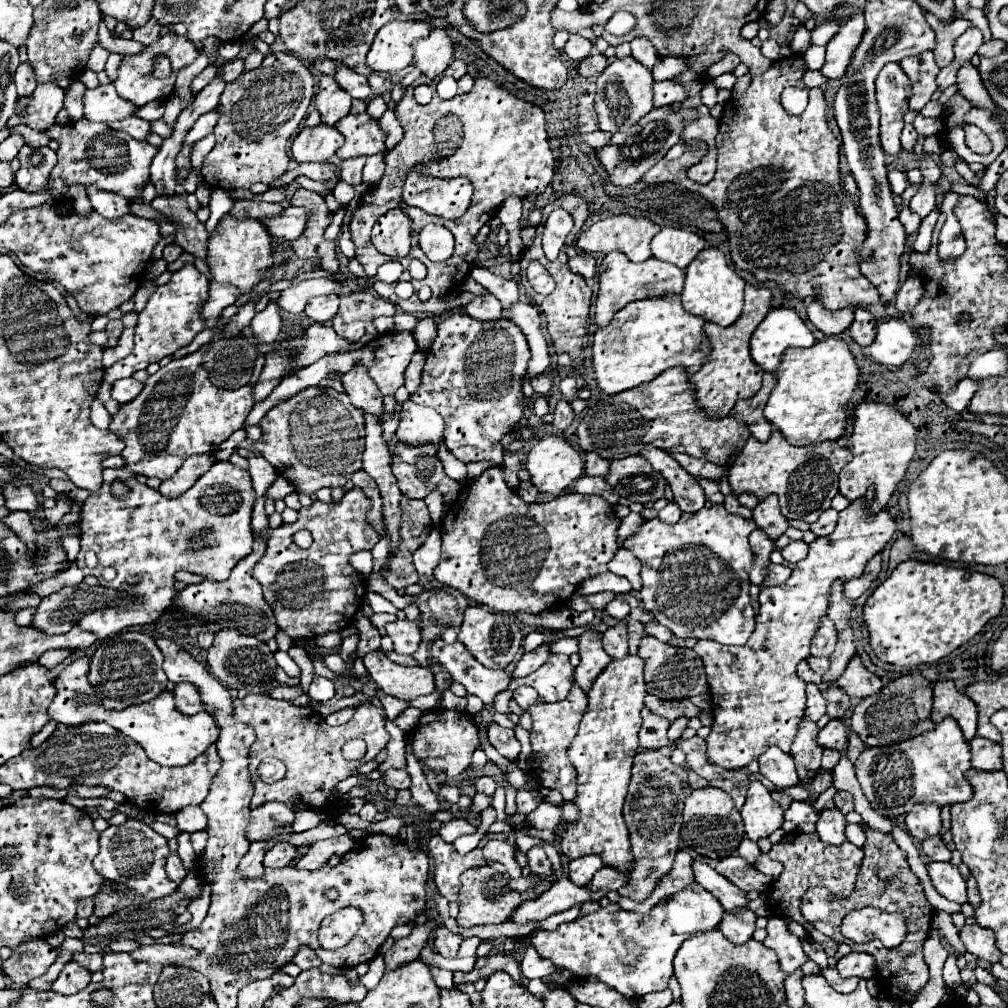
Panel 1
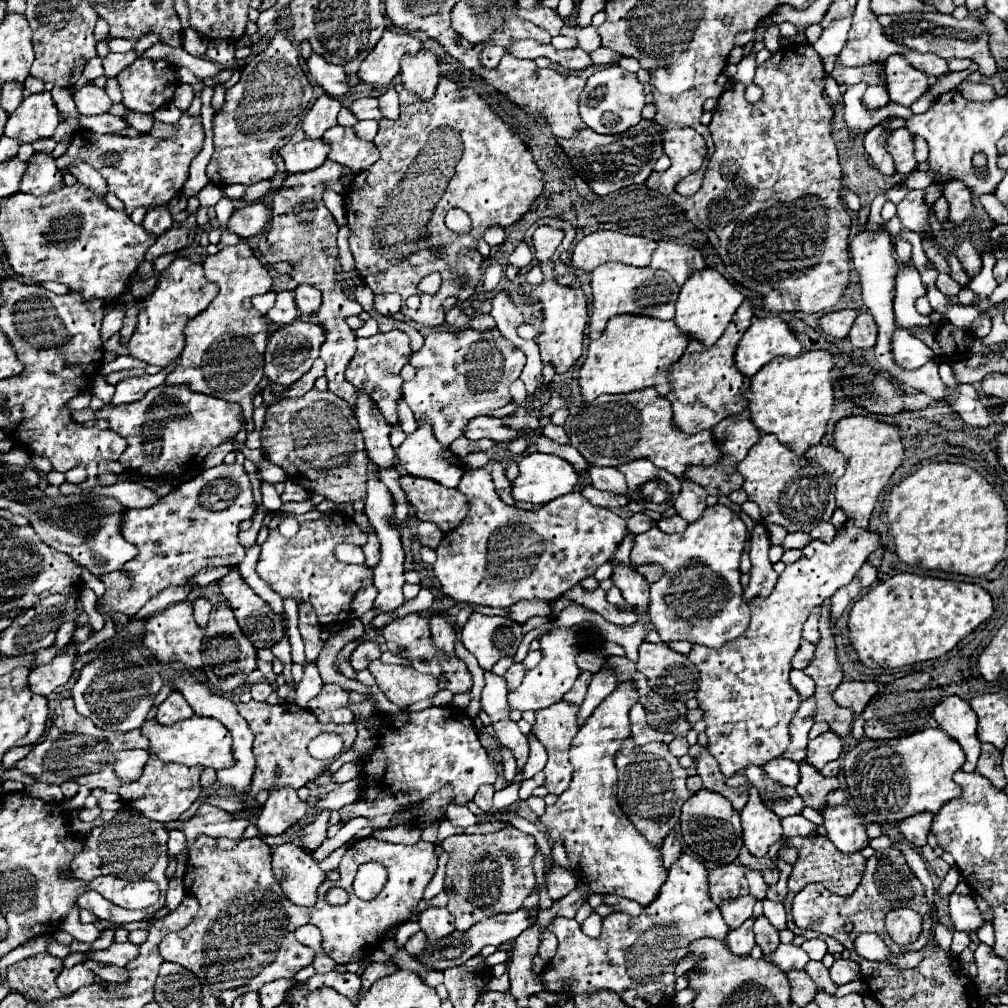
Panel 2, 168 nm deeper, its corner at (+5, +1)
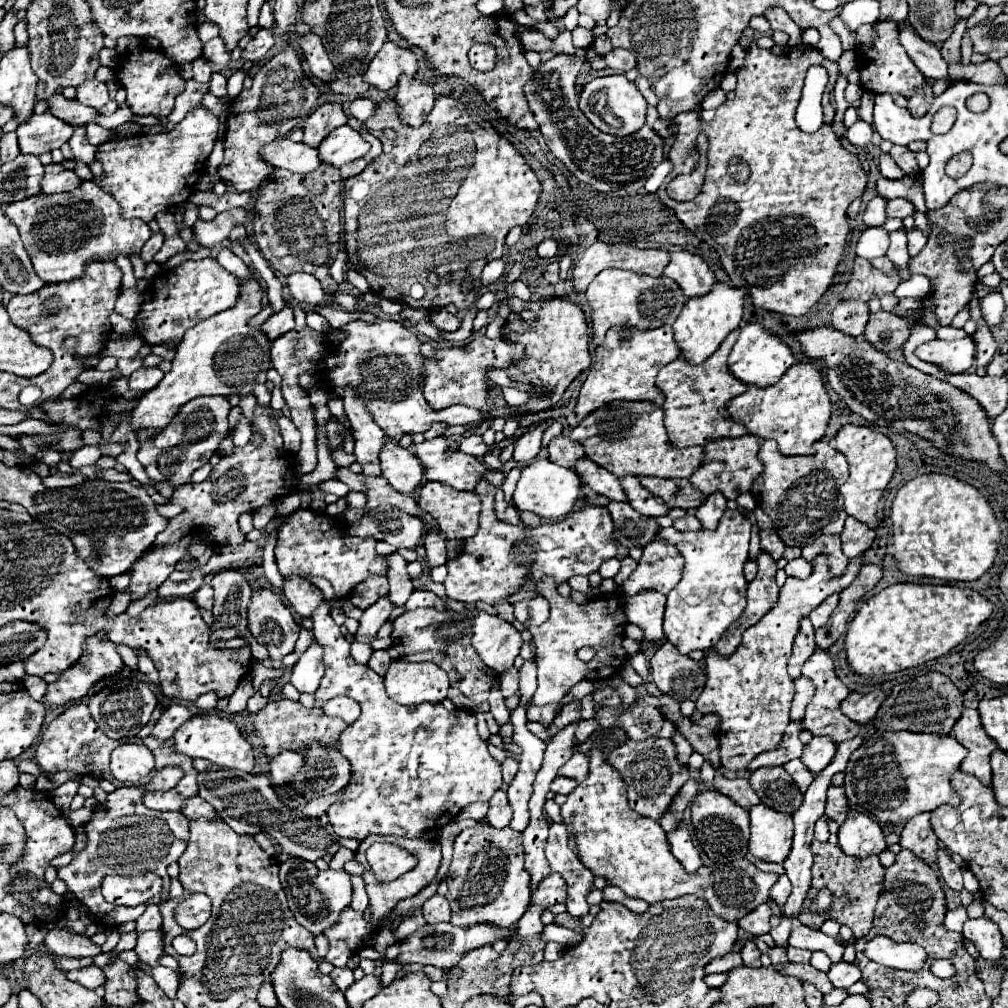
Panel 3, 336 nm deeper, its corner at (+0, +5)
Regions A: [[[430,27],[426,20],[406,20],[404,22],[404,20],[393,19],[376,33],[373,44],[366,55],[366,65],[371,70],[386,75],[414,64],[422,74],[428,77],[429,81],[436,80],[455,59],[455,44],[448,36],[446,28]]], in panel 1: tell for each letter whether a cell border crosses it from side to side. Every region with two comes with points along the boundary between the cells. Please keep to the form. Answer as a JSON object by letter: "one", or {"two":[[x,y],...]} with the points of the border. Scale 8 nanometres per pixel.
{"A":{"two":[[431,28],[426,37],[419,38],[412,44],[413,63]]}}

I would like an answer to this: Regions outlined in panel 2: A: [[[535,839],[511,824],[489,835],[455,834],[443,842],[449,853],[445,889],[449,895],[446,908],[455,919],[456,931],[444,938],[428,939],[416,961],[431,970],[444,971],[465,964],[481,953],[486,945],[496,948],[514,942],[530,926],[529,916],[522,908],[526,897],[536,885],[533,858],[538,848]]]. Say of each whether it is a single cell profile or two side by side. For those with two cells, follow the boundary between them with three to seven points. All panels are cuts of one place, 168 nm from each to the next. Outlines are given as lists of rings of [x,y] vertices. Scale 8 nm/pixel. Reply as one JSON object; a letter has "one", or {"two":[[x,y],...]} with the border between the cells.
{"A":{"two":[[521,908],[512,912],[501,912],[482,918],[467,930],[456,930]]}}

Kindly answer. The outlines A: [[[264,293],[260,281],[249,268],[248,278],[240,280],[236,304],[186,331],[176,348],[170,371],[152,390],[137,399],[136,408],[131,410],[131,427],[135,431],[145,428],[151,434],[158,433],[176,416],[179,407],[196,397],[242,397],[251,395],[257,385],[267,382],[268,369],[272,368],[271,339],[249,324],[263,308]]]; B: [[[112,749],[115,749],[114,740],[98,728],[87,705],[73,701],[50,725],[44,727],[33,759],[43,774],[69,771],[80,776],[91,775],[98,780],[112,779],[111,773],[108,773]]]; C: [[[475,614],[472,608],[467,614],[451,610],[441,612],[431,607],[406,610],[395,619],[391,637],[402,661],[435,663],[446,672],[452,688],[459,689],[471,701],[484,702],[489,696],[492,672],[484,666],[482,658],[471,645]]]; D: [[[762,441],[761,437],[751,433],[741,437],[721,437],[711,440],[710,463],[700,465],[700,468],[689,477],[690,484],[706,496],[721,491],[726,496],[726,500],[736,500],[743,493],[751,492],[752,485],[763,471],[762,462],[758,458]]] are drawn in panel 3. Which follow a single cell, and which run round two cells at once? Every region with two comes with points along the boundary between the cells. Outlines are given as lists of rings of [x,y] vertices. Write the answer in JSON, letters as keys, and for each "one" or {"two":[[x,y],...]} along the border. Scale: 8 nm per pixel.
{"A":"one","B":"one","C":"one","D":"one"}

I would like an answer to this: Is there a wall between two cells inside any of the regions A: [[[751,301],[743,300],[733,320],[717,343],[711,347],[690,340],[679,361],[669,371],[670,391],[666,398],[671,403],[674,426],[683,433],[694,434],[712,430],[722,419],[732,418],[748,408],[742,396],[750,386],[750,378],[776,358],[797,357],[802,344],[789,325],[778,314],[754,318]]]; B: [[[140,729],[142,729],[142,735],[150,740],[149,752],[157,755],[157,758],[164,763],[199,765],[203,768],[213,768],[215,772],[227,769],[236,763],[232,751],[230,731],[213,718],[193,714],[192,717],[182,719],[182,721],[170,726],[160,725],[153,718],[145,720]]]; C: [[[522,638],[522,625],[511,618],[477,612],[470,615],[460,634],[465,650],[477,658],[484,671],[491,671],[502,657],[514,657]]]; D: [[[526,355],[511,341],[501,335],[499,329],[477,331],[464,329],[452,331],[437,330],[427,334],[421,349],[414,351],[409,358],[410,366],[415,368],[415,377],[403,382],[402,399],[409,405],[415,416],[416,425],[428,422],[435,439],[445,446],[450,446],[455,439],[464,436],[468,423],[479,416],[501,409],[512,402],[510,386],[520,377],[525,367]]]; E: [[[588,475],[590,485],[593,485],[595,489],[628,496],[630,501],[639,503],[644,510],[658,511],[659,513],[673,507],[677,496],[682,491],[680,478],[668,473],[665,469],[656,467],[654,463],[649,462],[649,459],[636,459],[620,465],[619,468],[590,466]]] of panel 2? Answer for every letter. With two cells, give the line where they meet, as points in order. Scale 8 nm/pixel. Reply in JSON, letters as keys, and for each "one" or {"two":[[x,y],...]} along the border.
{"A":{"two":[[754,318],[740,337],[733,356],[735,367],[749,378]]},"B":"one","C":"one","D":"one","E":{"two":[[619,468],[618,470],[625,479],[628,495]]}}

